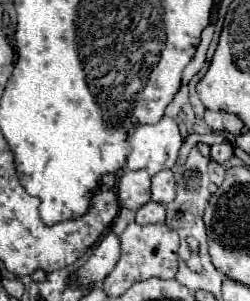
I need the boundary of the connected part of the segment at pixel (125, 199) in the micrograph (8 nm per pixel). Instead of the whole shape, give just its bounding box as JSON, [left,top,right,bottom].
[117,170,151,210]

